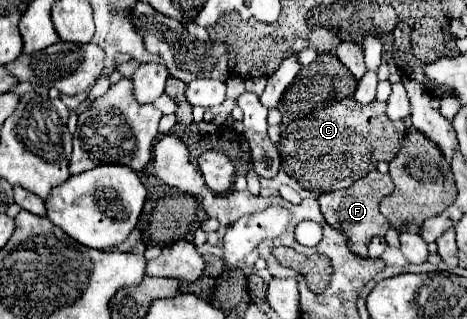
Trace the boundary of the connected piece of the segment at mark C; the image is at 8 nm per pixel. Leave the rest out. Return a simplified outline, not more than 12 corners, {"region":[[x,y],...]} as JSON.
{"region":[[310,103],[282,119],[282,169],[304,189],[352,185],[392,161],[386,103]]}

